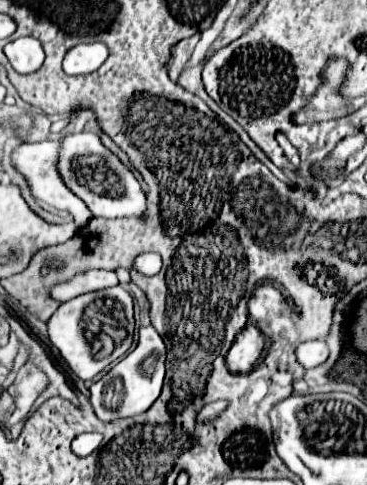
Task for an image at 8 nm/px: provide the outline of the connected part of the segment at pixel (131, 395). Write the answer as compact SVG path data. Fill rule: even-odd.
M148 325L138 331L138 345L120 363L116 363L102 379L90 387L90 403L100 421L116 421L144 413L160 395L164 383L166 345L158 331Z

